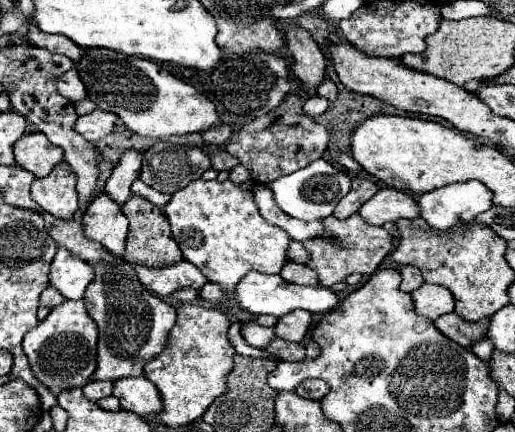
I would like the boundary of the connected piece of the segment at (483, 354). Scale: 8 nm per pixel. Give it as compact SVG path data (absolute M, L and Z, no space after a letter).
M483 339L481 343L473 345L473 353L487 365L489 365L489 361L493 357L493 351L495 351L495 347L493 347L493 343L489 343L489 339Z

